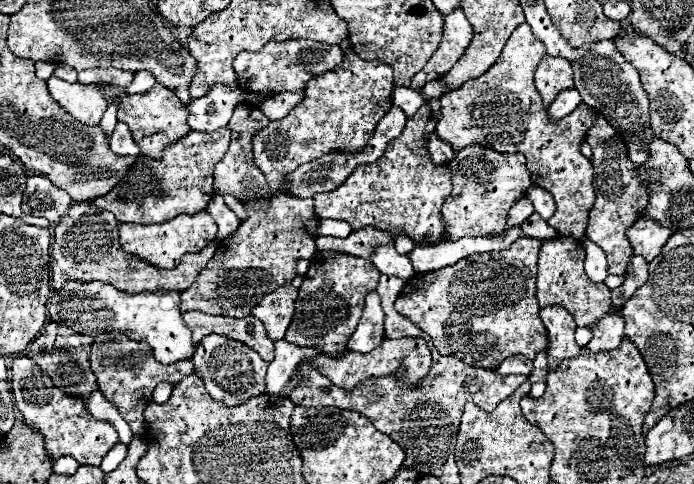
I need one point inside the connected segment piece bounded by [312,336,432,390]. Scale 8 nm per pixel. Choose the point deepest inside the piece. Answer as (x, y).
(411, 355)

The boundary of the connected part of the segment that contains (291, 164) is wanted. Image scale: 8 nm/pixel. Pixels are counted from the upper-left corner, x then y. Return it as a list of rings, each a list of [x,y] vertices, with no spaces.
[[[348,52],[344,56],[342,64],[346,64],[346,66],[340,66],[336,70],[330,70],[330,72],[326,72],[322,76],[312,78],[306,84],[306,90],[304,90],[306,98],[304,98],[304,102],[294,106],[290,110],[290,114],[284,116],[282,120],[270,122],[266,128],[256,132],[256,136],[252,138],[254,164],[266,176],[266,180],[270,184],[270,194],[272,196],[288,194],[288,190],[286,190],[288,176],[300,164],[312,162],[316,158],[322,158],[324,154],[328,154],[332,150],[352,150],[354,152],[354,150],[360,150],[362,146],[366,146],[366,142],[372,136],[376,124],[388,112],[388,108],[392,106],[394,82],[392,82],[392,68],[388,64],[382,64],[380,60],[366,62],[360,56],[356,56],[356,52]]]

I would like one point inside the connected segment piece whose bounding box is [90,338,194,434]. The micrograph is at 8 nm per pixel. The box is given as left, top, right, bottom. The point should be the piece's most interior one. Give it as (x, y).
(127, 373)

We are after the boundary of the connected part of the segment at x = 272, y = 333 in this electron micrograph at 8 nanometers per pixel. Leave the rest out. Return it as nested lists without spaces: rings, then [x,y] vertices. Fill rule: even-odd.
[[[280,286],[260,300],[260,304],[252,310],[252,316],[262,320],[270,340],[284,338],[284,332],[294,316],[294,300],[298,290],[294,286]]]

